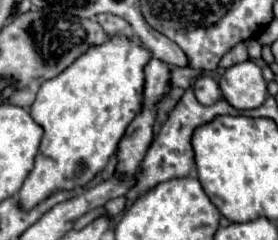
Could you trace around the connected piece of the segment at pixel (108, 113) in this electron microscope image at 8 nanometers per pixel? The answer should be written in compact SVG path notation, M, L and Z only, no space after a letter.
M116 34L104 44L90 46L64 72L40 86L30 114L44 128L44 136L34 168L18 192L18 202L26 210L56 190L88 186L106 166L142 104L144 68L150 60L148 48L126 34Z

